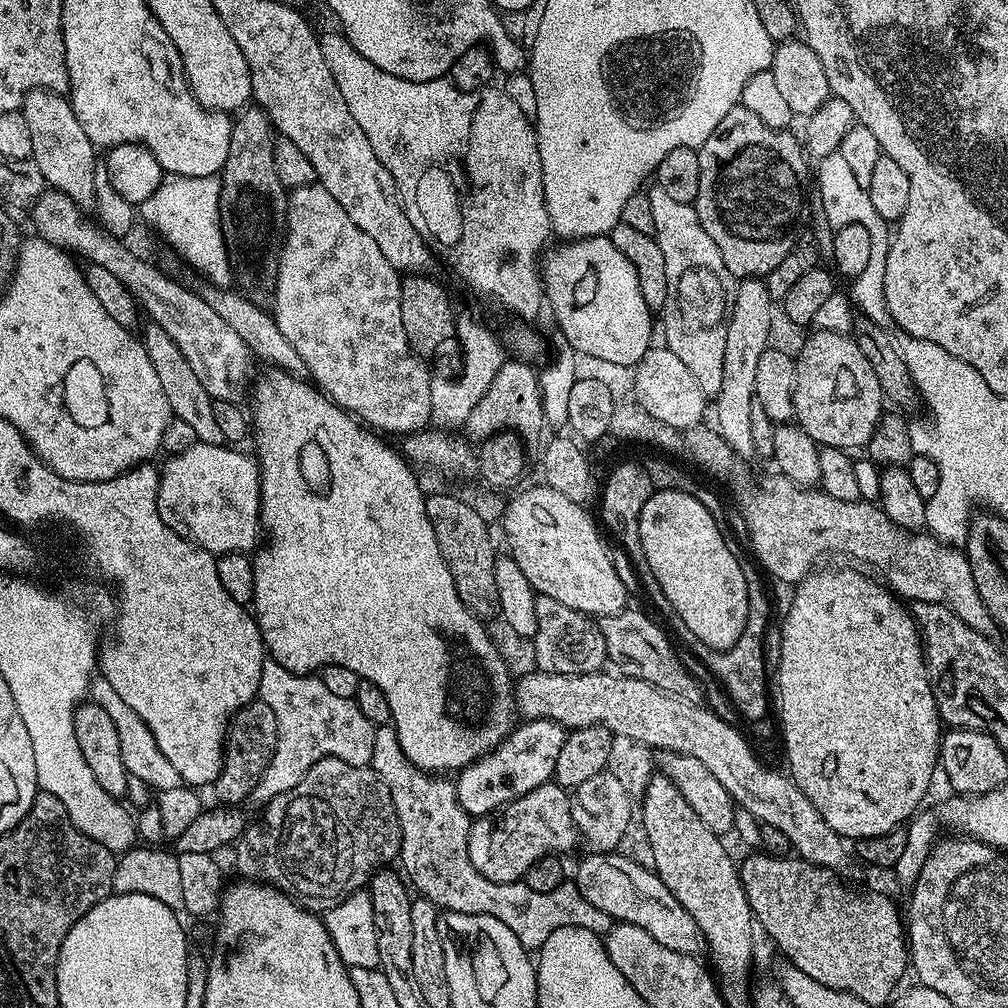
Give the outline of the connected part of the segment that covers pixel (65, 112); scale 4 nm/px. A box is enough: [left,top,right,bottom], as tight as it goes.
[22,88,98,209]

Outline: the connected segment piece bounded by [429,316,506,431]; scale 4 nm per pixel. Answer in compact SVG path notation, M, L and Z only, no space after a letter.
M468 316L459 317L454 334L457 345L466 354L466 372L456 379L430 374L431 418L429 423L439 431L462 428L474 406L478 404L478 400L490 388L490 383L498 369L506 361L506 354L499 338L486 325L478 324Z

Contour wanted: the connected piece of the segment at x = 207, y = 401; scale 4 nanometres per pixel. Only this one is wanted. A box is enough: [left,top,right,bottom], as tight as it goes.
[142,323,225,445]

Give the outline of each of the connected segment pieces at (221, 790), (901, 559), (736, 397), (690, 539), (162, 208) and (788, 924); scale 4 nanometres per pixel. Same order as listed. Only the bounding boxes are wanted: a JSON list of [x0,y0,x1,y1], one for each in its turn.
[[214,698,276,806],[884,532,997,637],[714,278,772,456],[638,491,747,652],[138,175,224,286],[738,854,910,1006]]

